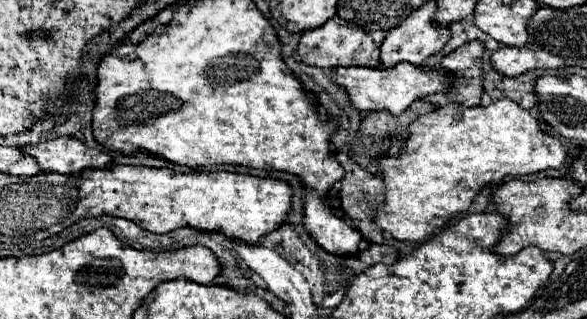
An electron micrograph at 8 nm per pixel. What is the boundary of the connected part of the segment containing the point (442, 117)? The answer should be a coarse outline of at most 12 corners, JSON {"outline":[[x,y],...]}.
{"outline":[[511,99],[449,103],[379,161],[373,217],[425,241],[563,143]]}

